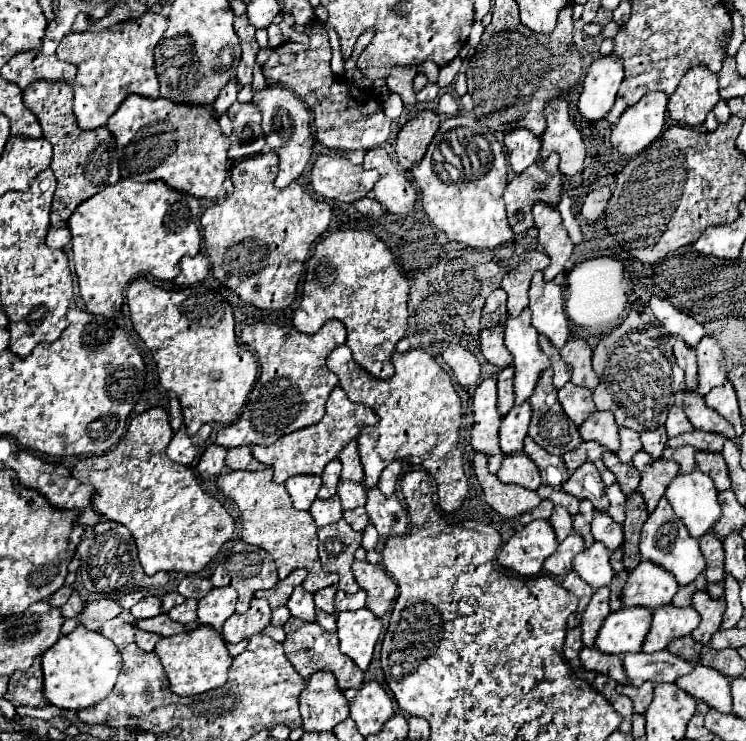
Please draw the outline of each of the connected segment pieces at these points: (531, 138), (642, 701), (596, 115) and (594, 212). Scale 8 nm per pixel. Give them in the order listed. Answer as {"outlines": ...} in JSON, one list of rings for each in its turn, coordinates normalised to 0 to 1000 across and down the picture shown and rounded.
{"outlines":[[[[693,173],[677,181],[677,200],[682,208],[682,221],[690,235],[698,235],[723,213],[725,186],[712,181],[706,173]]],[[[865,920],[865,926],[854,926],[854,928],[846,926],[846,923],[840,923],[840,926],[838,923],[827,923],[827,931],[849,945],[851,961],[862,964],[867,958],[870,947],[875,945],[875,926],[878,926],[875,920]]],[[[827,73],[795,81],[782,105],[782,121],[776,130],[779,157],[784,157],[787,162],[808,159],[824,138],[832,108],[835,108],[835,86],[830,84]]],[[[808,251],[808,254],[800,254],[795,259],[790,259],[784,265],[784,275],[782,275],[782,291],[784,297],[798,297],[800,291],[806,291],[814,281],[814,273],[819,267],[819,256],[816,251]]]]}

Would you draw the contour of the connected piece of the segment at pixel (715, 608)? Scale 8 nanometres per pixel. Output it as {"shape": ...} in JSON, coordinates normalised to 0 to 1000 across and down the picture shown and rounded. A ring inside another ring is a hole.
{"shape":[[[932,799],[929,807],[929,821],[940,829],[940,842],[929,850],[929,861],[940,869],[950,869],[950,861],[958,850],[966,845],[966,831],[972,826],[972,810],[956,810],[948,799]]]}

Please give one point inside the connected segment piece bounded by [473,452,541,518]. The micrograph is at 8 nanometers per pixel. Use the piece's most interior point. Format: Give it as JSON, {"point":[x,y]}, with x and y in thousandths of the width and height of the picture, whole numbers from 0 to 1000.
{"point":[682,675]}

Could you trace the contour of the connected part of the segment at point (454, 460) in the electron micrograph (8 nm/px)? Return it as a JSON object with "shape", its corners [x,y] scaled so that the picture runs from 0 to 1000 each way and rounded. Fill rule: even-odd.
{"shape":[[[452,467],[438,480],[438,497],[454,507],[454,521],[462,526],[465,537],[471,543],[484,543],[484,545],[495,548],[508,561],[508,570],[503,575],[487,578],[484,586],[479,588],[481,613],[484,613],[484,623],[489,632],[489,656],[492,659],[505,656],[505,648],[508,648],[505,642],[527,621],[546,621],[551,626],[567,629],[567,634],[572,634],[583,645],[591,688],[607,691],[621,680],[626,661],[629,661],[626,642],[623,642],[621,623],[618,623],[618,607],[613,605],[613,594],[615,594],[613,583],[615,583],[615,572],[618,572],[618,561],[621,561],[618,540],[605,518],[605,507],[570,472],[559,470],[559,472],[546,472],[546,475],[529,475],[527,494],[529,494],[529,505],[524,510],[505,513],[503,507],[497,507],[495,502],[489,502],[484,494],[476,491],[471,472],[465,467]]]}

